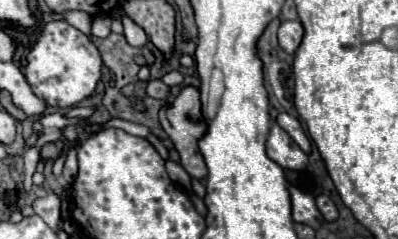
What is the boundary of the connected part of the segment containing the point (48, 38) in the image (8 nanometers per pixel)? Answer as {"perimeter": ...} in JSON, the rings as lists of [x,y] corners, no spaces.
{"perimeter":[[[51,20],[31,46],[23,74],[37,98],[53,108],[73,108],[95,92],[101,80],[101,54],[87,34],[65,20]]]}

